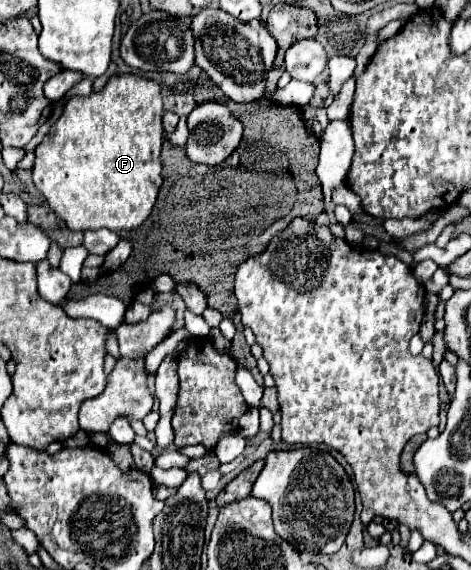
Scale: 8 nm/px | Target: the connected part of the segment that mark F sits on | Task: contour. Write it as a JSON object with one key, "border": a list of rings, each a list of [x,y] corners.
{"border":[[[114,74],[100,92],[66,102],[62,116],[36,148],[32,180],[70,230],[110,228],[120,232],[136,228],[148,218],[162,185],[162,114],[160,82],[136,74]]]}

